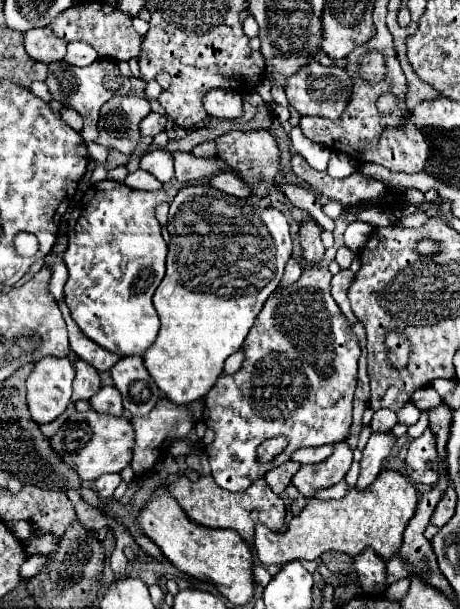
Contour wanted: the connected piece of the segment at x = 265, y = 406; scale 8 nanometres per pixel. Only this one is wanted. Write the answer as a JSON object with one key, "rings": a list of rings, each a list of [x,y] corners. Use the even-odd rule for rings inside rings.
{"rings":[[[321,265],[305,267],[301,277],[281,291],[269,295],[265,307],[257,315],[249,337],[245,339],[245,359],[241,369],[233,375],[221,375],[221,381],[207,393],[203,407],[203,421],[215,431],[215,441],[205,447],[213,477],[219,487],[227,491],[245,491],[253,481],[265,477],[267,471],[289,461],[295,449],[321,447],[327,443],[341,443],[351,427],[351,401],[357,385],[360,346],[351,323],[341,313],[329,291],[331,273]],[[275,435],[289,437],[289,447],[271,463],[257,463],[257,447]]]}

